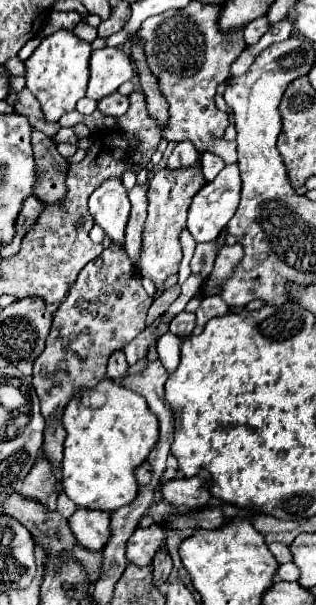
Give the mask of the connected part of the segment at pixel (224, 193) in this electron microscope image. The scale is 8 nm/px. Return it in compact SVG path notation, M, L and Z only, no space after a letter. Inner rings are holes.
M225 165L221 173L193 197L193 203L189 207L189 219L187 219L187 229L193 235L193 239L197 243L207 243L209 239L215 239L223 231L223 227L229 223L229 219L235 215L239 199L241 199L239 167Z

